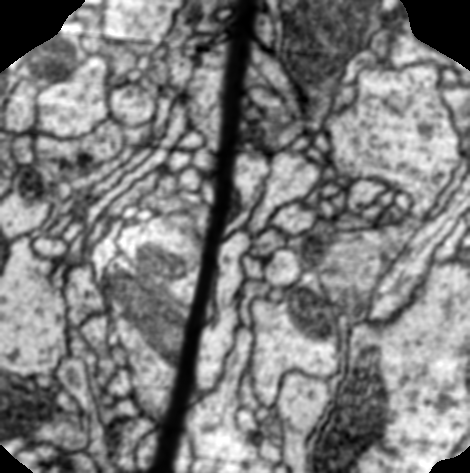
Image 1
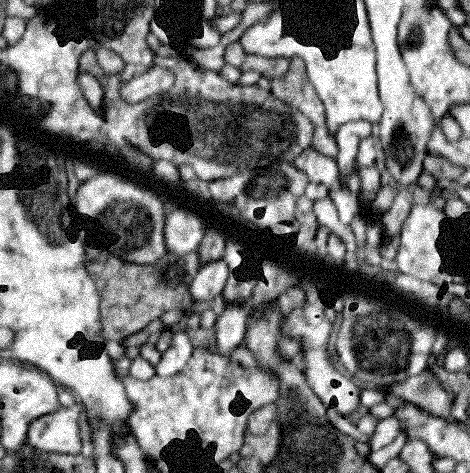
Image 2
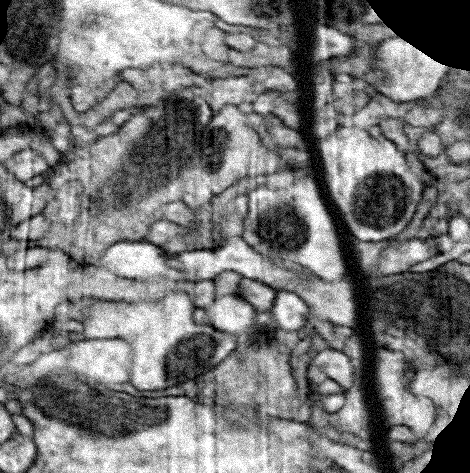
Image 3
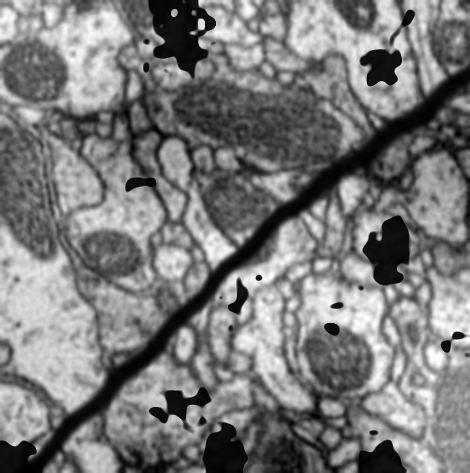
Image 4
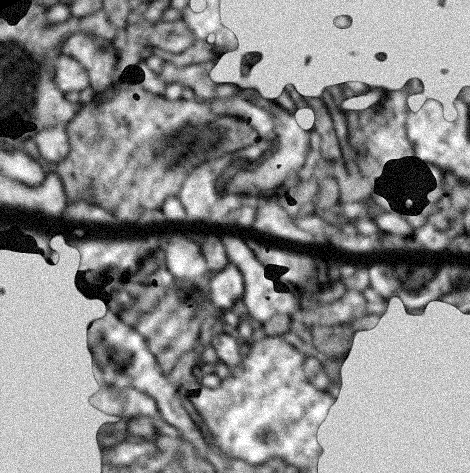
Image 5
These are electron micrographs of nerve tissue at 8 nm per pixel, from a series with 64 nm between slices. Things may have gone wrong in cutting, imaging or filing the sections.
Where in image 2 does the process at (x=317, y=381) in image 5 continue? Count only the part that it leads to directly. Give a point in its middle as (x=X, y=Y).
(x=258, y=424)

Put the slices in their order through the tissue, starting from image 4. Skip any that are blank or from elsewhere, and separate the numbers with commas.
4, 2, 3, 1, 5

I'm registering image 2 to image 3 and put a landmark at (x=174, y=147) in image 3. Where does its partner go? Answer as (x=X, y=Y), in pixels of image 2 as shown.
(x=248, y=144)

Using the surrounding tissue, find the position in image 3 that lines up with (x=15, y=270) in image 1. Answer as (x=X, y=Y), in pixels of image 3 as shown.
(x=170, y=11)

